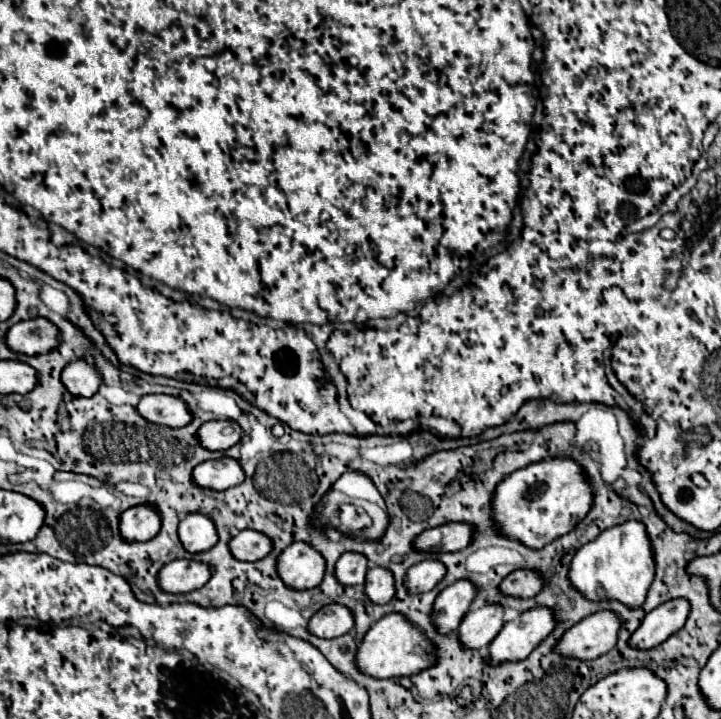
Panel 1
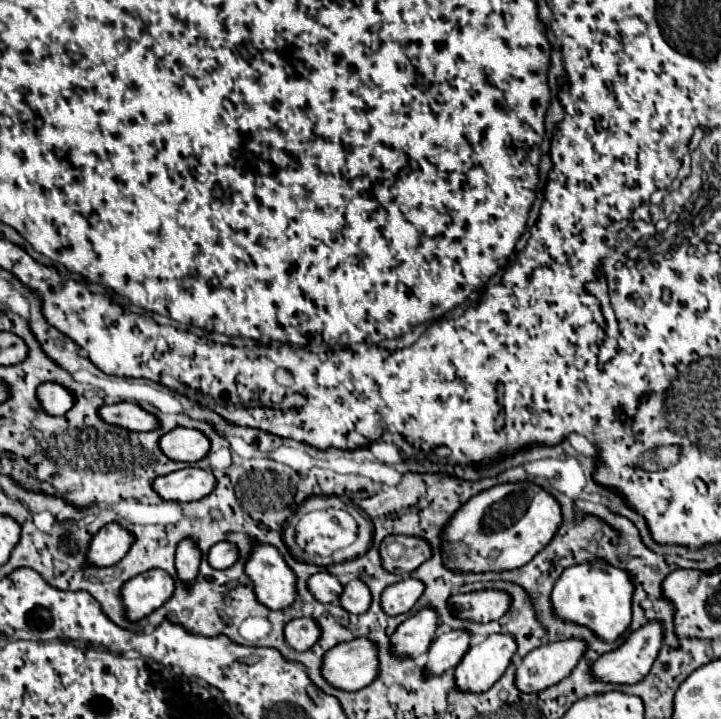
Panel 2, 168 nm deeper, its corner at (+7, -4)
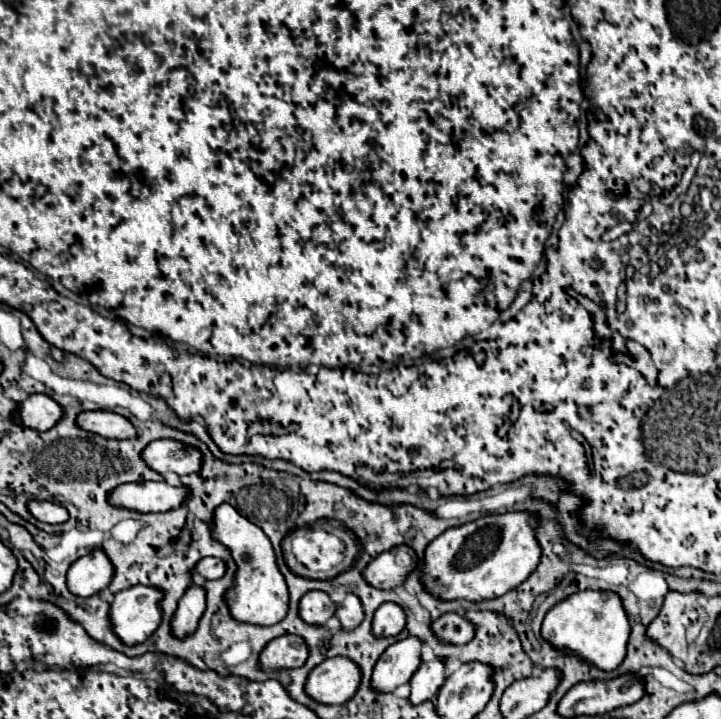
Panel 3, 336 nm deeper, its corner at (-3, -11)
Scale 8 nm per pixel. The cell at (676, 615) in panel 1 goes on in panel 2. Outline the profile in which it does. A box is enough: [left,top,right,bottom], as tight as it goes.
[592,620,664,684]

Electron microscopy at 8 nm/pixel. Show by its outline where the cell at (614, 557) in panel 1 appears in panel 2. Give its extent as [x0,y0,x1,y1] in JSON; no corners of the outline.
[552,558,636,642]

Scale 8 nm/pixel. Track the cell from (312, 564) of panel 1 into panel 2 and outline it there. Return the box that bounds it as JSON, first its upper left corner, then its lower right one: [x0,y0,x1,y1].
[246,544,296,610]

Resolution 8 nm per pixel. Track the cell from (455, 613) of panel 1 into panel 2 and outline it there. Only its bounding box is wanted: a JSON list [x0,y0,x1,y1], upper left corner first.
[392,608,440,658]

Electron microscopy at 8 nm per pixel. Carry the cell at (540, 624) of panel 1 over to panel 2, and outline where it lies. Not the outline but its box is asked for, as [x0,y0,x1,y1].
[454,634,516,692]

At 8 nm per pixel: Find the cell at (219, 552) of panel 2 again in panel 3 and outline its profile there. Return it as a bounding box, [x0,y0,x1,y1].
[192,557,226,581]

